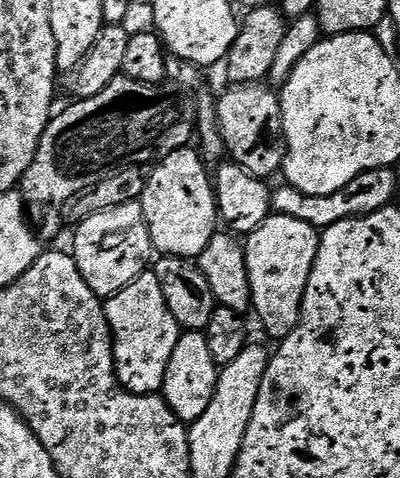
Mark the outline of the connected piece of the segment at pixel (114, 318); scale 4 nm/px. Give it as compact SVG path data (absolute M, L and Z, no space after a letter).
M145 271L122 291L104 301L104 314L112 332L112 354L116 364L116 377L120 386L130 393L156 395L164 388L166 367L182 332L180 324L170 315L162 286L154 271Z

